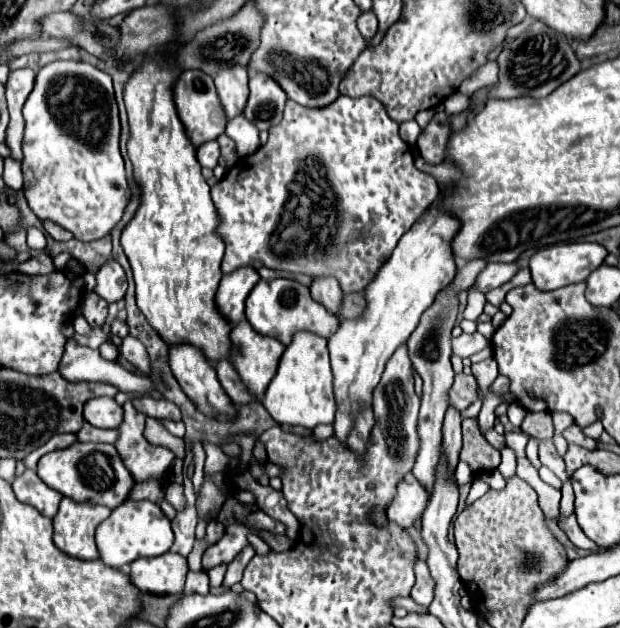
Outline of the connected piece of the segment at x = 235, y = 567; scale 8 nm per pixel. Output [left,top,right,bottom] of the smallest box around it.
[223,548,255,588]

